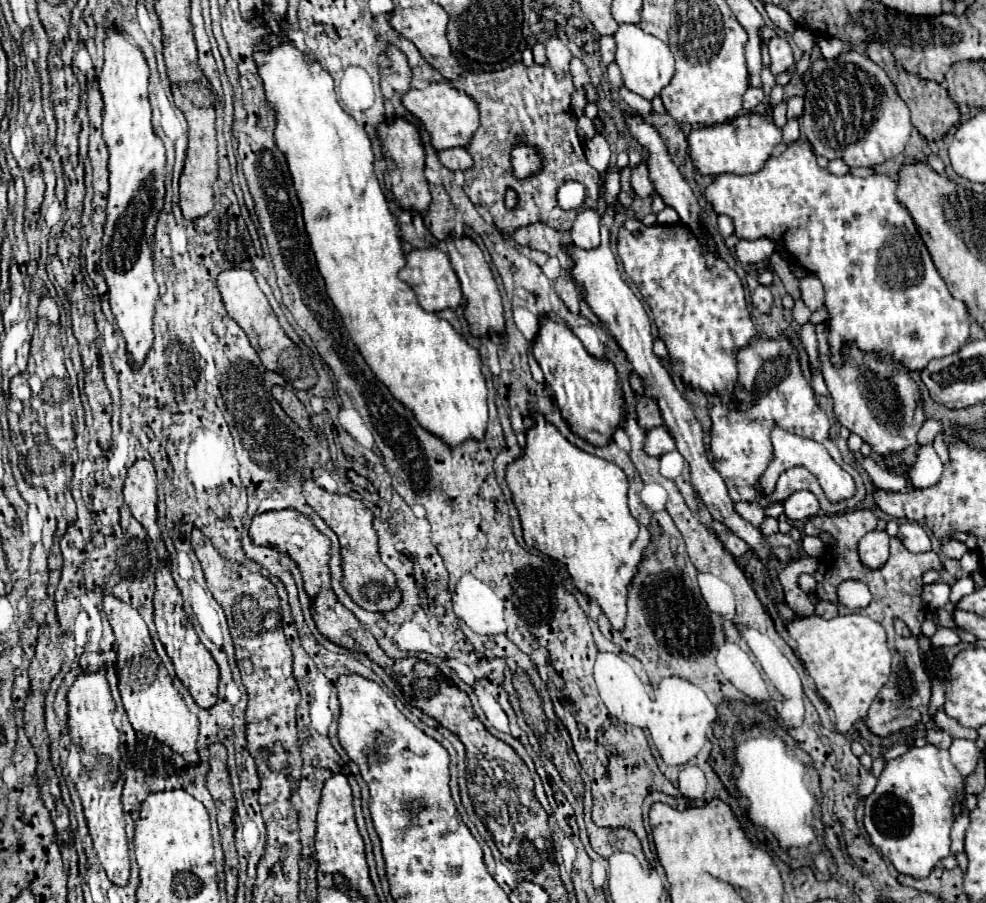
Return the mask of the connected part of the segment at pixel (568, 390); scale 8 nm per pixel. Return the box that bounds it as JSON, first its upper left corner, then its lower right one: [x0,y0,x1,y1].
[532,317,624,447]

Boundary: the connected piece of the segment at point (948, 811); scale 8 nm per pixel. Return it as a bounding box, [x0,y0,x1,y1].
[864,745,964,879]

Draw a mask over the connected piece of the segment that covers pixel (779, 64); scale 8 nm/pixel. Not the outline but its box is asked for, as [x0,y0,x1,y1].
[768,37,794,75]

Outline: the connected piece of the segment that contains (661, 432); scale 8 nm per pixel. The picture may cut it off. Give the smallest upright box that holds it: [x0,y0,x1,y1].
[644,427,676,457]

